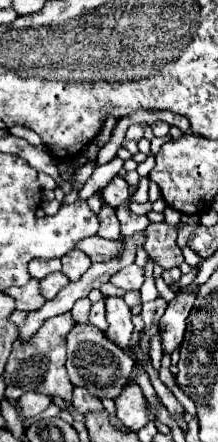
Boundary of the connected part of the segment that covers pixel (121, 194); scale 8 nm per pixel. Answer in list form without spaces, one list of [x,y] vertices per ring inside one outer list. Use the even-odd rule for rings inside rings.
[[[115,176],[105,188],[103,188],[103,198],[107,200],[107,204],[111,204],[113,208],[117,208],[119,204],[123,204],[129,198],[129,186],[121,176]]]

